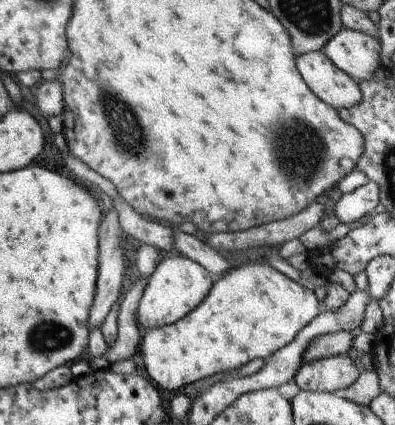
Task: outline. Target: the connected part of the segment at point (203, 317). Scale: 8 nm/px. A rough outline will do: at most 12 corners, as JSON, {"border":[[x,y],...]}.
{"border":[[266,262],[141,332],[162,389],[266,360],[321,303]]}

